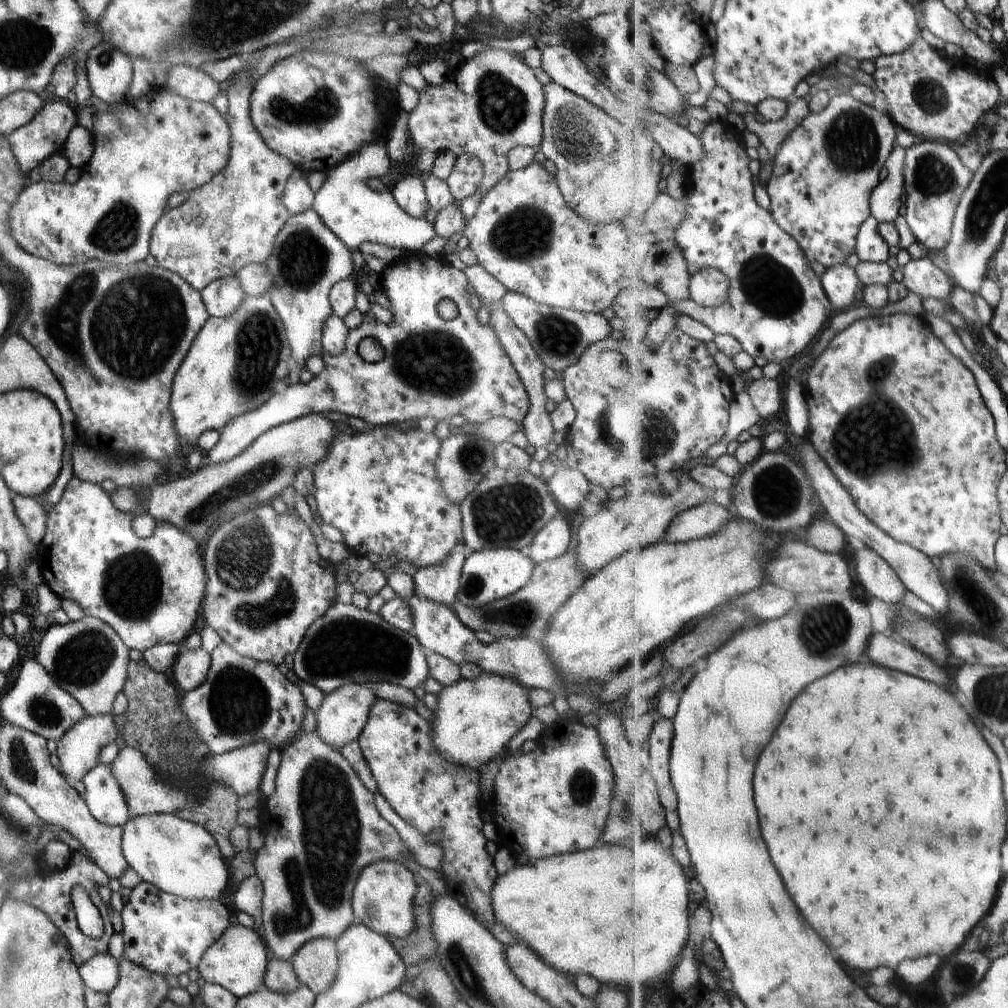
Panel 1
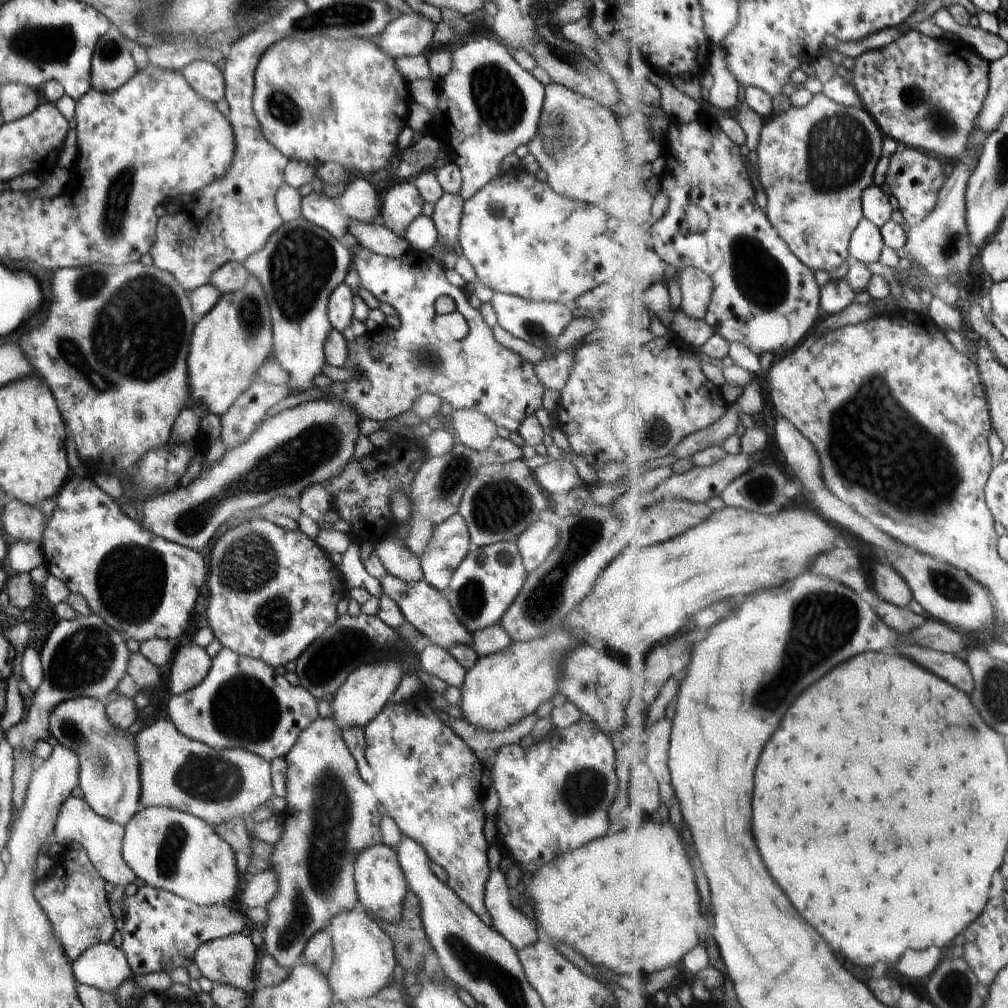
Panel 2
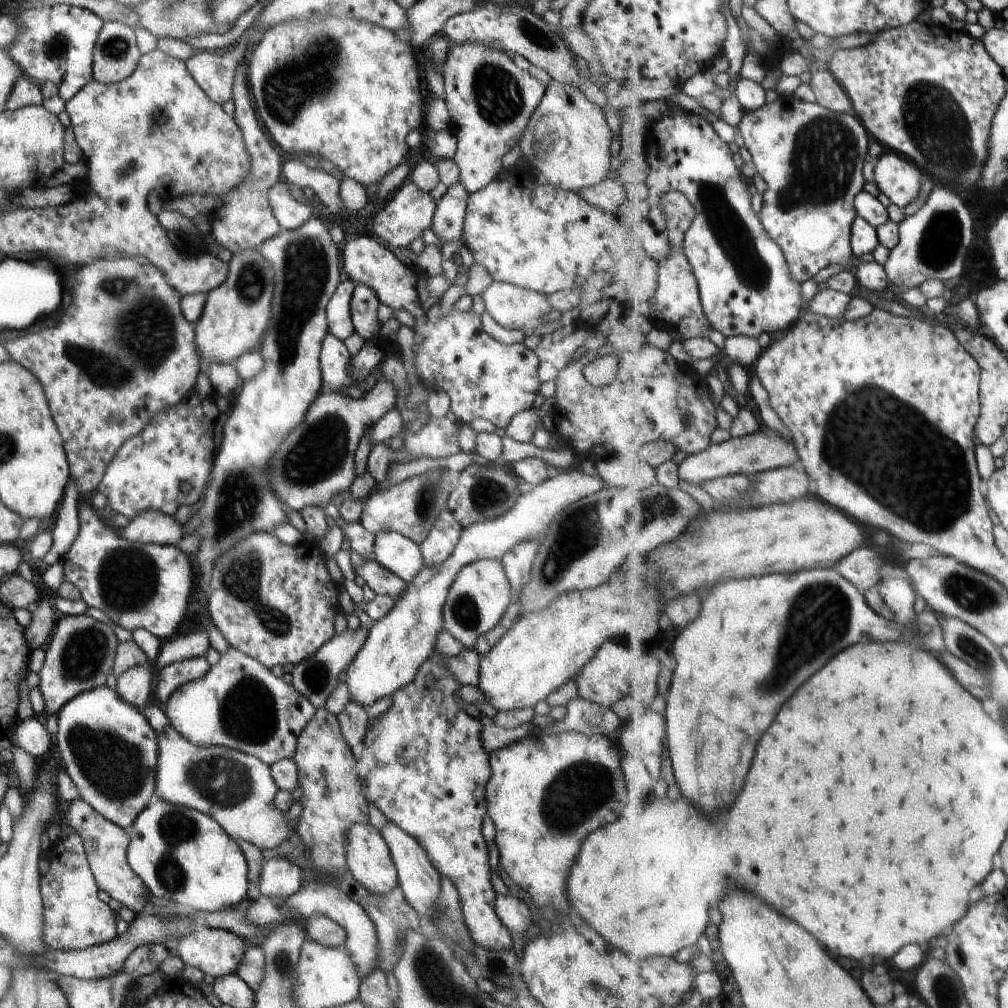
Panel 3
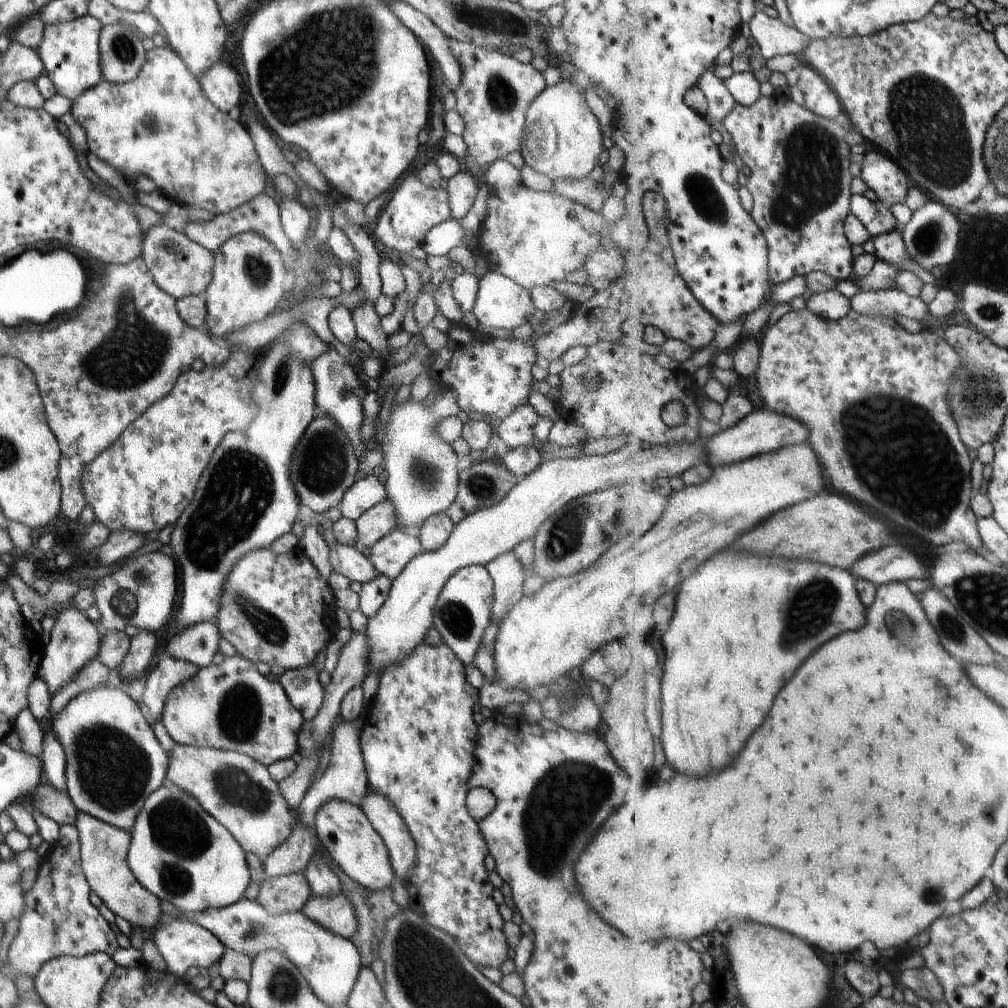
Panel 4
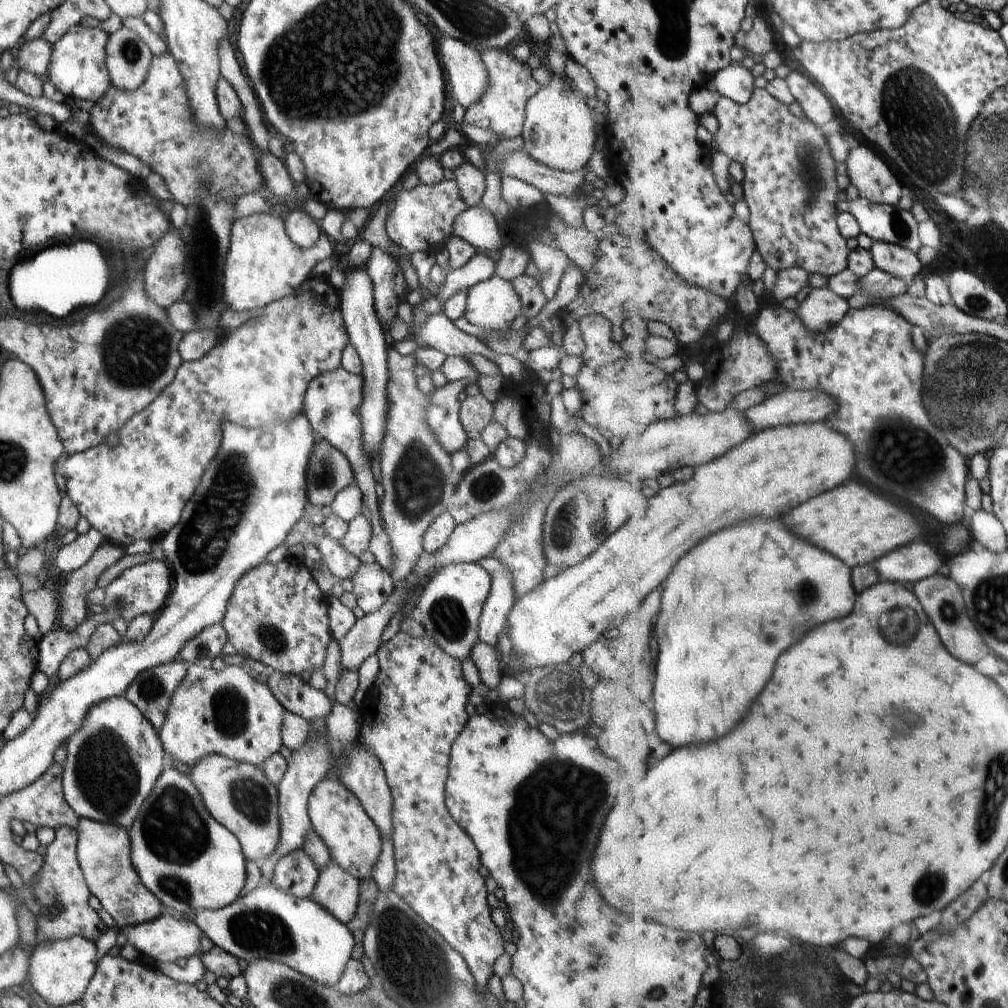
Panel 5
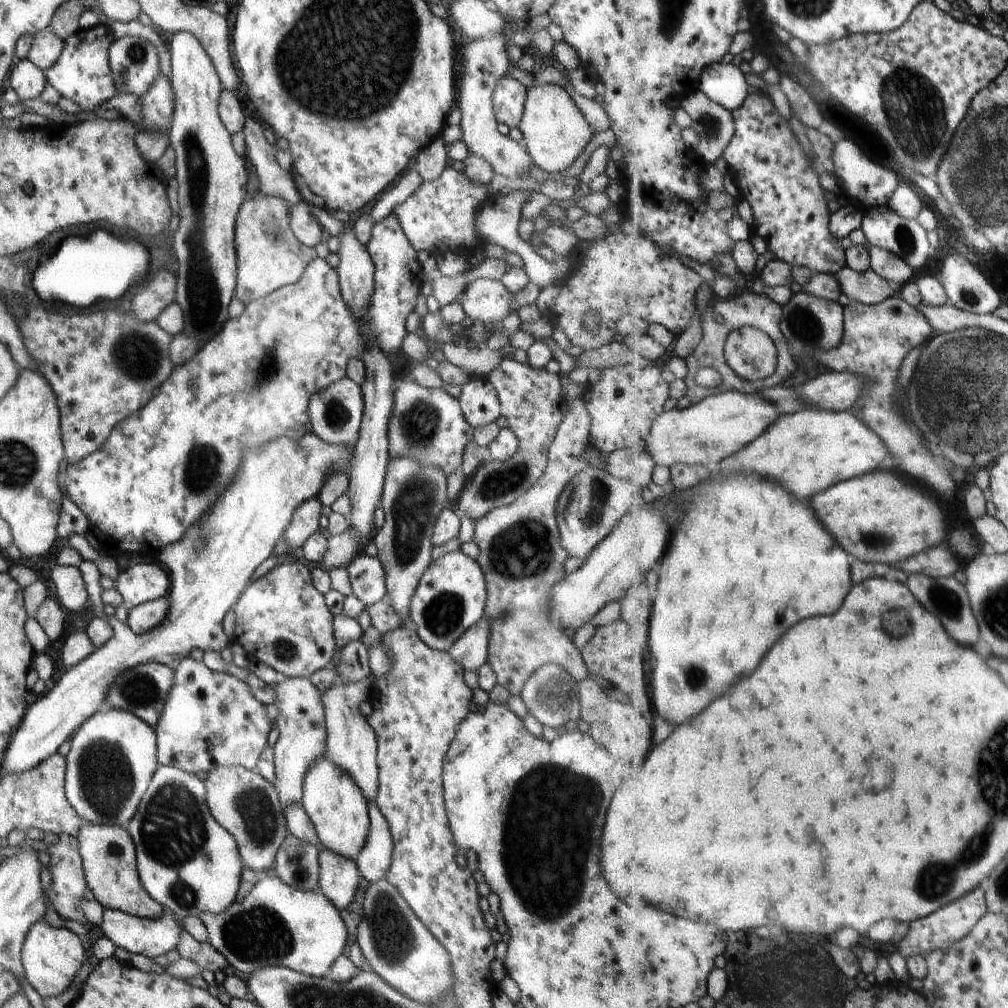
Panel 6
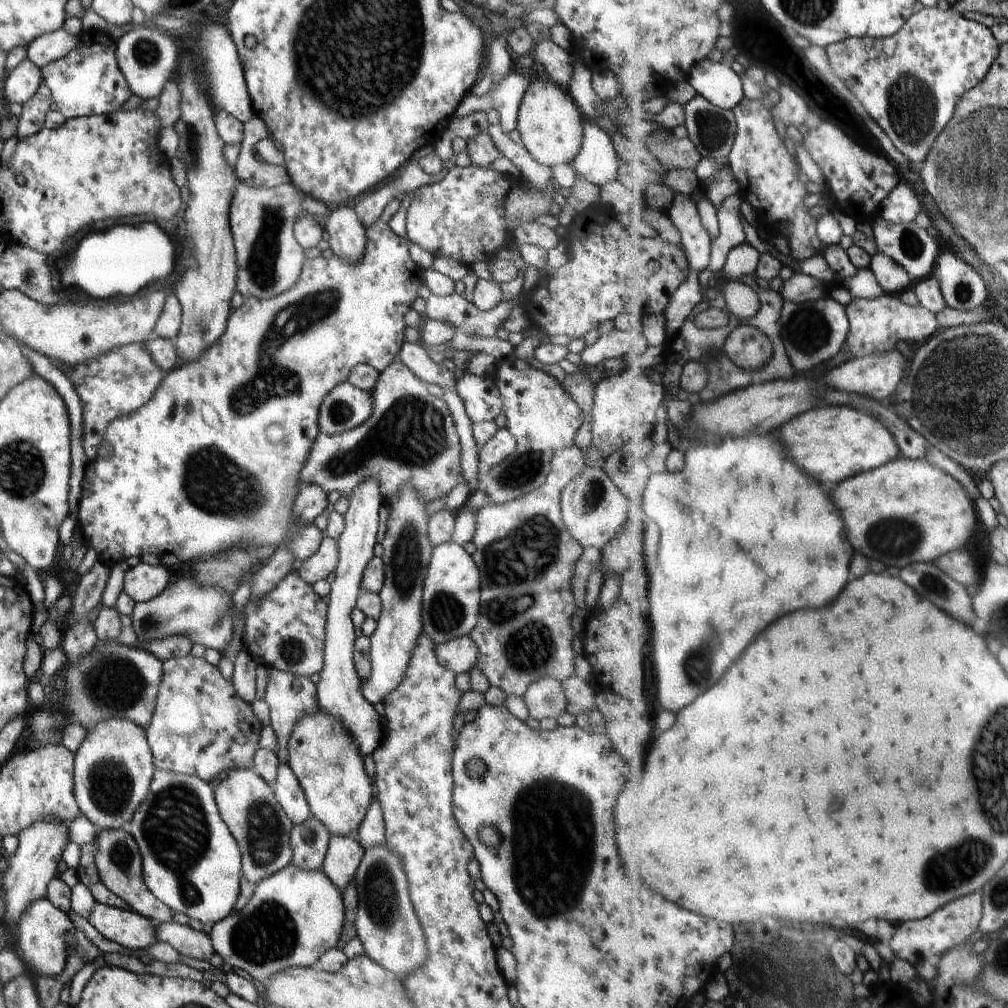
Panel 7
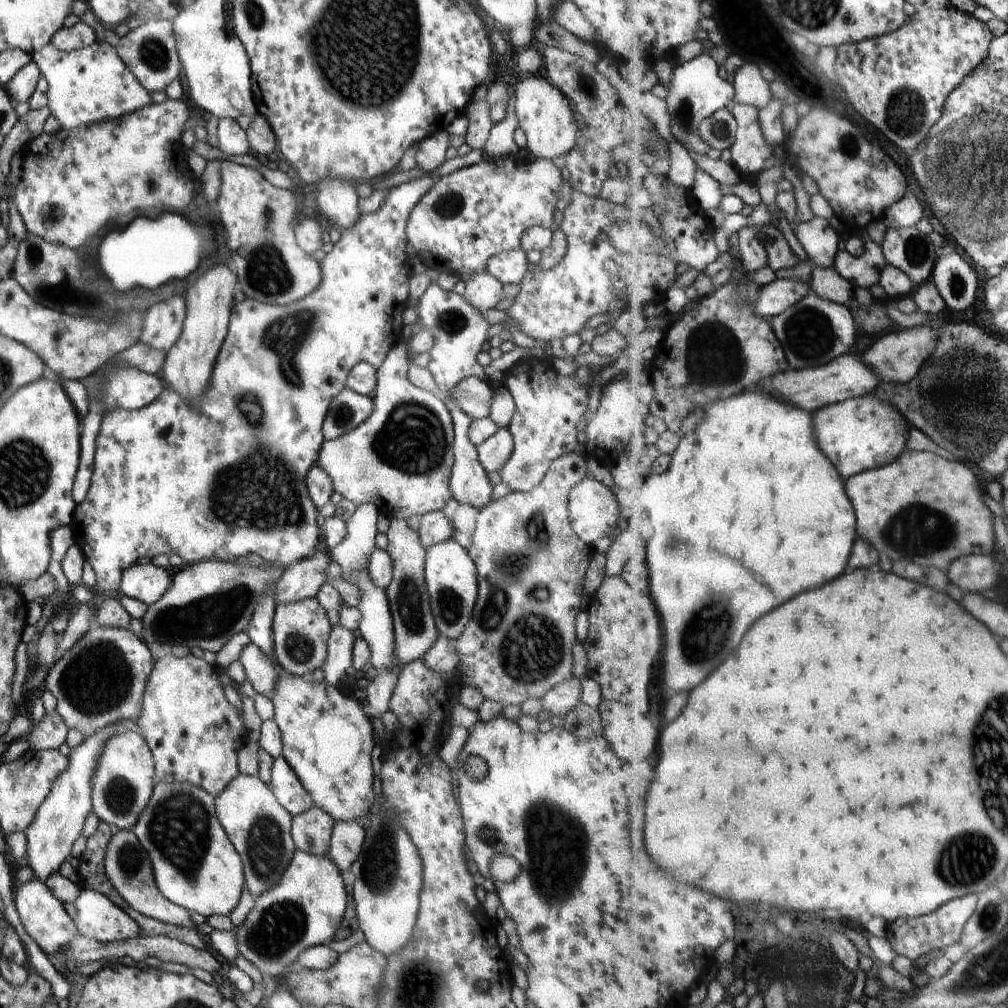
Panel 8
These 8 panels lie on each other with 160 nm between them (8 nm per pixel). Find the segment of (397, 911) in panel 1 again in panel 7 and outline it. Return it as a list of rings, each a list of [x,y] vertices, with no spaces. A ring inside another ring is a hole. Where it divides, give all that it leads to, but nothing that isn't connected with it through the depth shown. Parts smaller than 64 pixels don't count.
[[[320,708],[316,714],[304,714],[290,734],[286,754],[288,766],[304,790],[312,815],[330,830],[330,835],[356,836],[376,797],[364,768],[366,759],[360,756],[354,738],[342,722]]]

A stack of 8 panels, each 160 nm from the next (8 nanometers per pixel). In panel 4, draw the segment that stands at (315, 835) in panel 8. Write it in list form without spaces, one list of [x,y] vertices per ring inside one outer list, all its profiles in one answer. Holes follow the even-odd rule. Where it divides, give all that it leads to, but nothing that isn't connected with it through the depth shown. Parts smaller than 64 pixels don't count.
[[[290,873],[281,877],[268,877],[262,884],[257,901],[269,910],[270,914],[300,911],[312,896],[309,884],[303,874]]]

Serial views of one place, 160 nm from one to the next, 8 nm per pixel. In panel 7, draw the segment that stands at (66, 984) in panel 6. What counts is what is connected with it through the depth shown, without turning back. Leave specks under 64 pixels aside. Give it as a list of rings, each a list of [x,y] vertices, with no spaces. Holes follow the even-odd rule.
[[[45,898],[32,900],[18,918],[16,926],[18,926],[18,938],[14,940],[14,946],[20,952],[29,971],[36,972],[39,976],[59,976],[64,971],[67,957],[73,952],[67,942],[75,939],[77,932],[69,914],[58,910]]]

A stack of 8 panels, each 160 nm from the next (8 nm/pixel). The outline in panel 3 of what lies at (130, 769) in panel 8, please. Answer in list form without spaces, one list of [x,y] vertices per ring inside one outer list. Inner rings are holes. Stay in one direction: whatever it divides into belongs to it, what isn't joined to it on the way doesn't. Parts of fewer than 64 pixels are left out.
[[[107,685],[80,693],[69,700],[57,715],[56,746],[65,771],[74,781],[81,799],[110,822],[130,831],[140,811],[148,806],[148,800],[155,798],[156,732],[150,727],[143,712],[124,702]]]

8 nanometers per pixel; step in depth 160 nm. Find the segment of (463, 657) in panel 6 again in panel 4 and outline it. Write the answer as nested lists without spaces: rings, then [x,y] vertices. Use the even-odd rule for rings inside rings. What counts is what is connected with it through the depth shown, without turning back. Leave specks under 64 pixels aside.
[[[514,551],[501,554],[485,567],[495,586],[491,618],[499,626],[508,611],[523,597],[523,582],[528,573]]]

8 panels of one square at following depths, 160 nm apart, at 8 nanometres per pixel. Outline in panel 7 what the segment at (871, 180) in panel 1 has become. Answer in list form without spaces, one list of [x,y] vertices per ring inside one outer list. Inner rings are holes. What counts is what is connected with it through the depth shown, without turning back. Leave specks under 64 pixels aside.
[[[746,97],[733,111],[737,116],[739,131],[728,163],[739,180],[739,196],[769,220],[778,235],[782,233],[789,237],[792,256],[796,260],[805,261],[823,254],[844,280],[854,276],[860,268],[849,256],[849,249],[844,250],[844,246],[840,245],[825,246],[819,237],[819,219],[810,214],[810,208],[806,204],[808,176],[796,163],[794,154],[786,148],[786,142],[776,128],[775,116],[770,106],[763,100]]]

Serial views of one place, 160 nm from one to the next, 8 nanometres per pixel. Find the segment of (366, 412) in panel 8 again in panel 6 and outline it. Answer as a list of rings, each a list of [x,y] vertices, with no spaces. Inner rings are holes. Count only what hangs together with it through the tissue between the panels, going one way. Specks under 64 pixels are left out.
[[[348,376],[342,377],[310,395],[307,413],[316,436],[331,445],[350,447],[352,451],[359,437],[363,415],[361,386]]]

